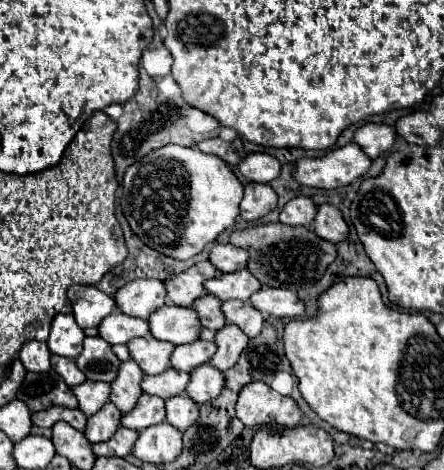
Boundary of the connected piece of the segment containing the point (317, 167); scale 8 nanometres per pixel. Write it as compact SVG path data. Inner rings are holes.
M347 144L335 148L333 152L321 158L301 158L295 162L293 178L303 186L315 188L339 188L351 184L355 178L363 176L371 166L371 160L361 154L361 148Z

